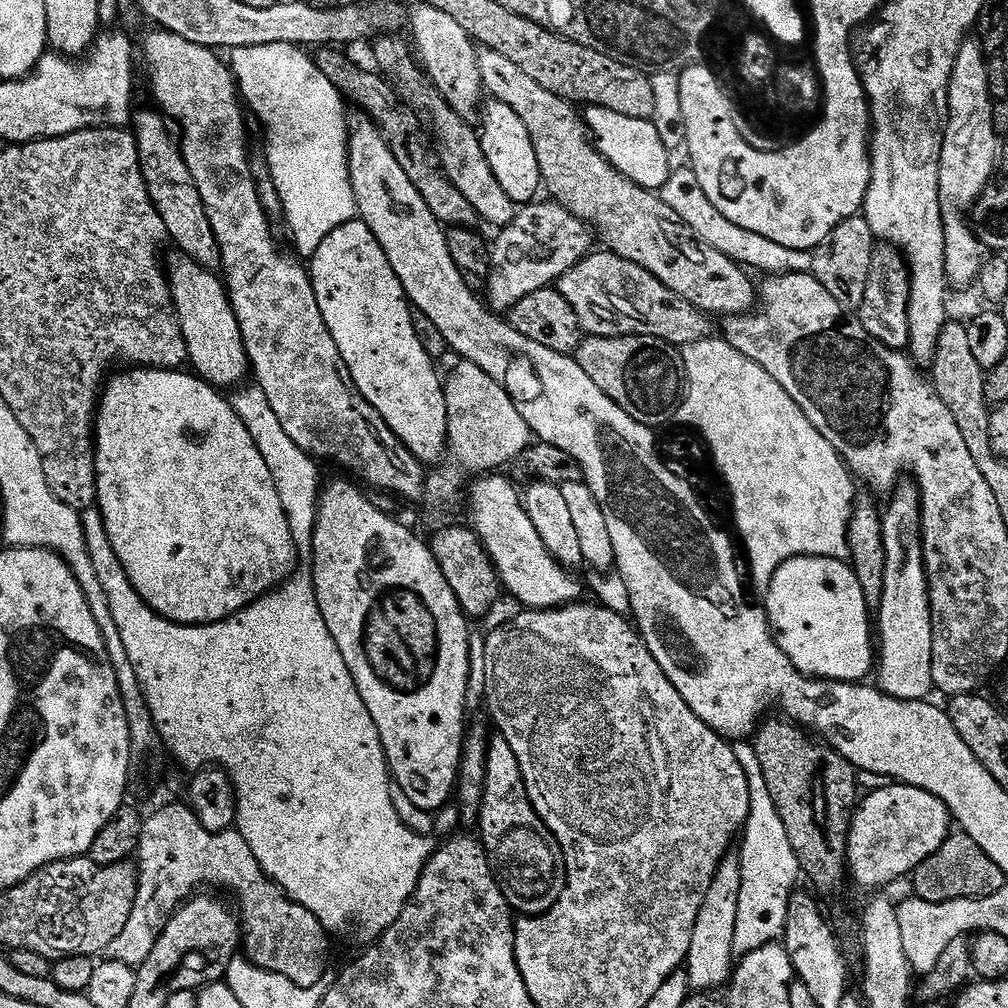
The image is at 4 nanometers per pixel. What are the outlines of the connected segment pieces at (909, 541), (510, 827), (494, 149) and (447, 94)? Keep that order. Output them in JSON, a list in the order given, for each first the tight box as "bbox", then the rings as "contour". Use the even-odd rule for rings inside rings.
[{"bbox":[878,478,934,701],"contour":[[[904,478],[890,493],[892,501],[882,512],[884,577],[878,605],[878,672],[880,691],[898,700],[927,701],[933,695],[932,659],[934,626],[924,565],[924,543],[920,537],[920,489],[915,480]]]},{"bbox":[478,734,566,916],"contour":[[[499,734],[488,741],[479,828],[478,839],[488,853],[492,873],[500,883],[509,908],[520,916],[540,916],[550,911],[566,886],[564,852],[560,843],[552,837],[552,831],[542,822],[542,818],[538,818],[526,794],[526,782],[522,778],[518,758],[514,750],[510,750],[510,742]]]},{"bbox":[479,99,542,206],"contour":[[[493,99],[483,105],[482,116],[483,112],[484,128],[479,129],[480,145],[486,154],[486,162],[490,162],[490,170],[494,170],[494,178],[498,178],[498,186],[506,190],[508,197],[517,206],[533,203],[539,197],[536,195],[542,192],[538,154],[534,154],[534,144],[522,126],[522,118],[518,118],[510,106]]]},{"bbox":[410,2,485,118],"contour":[[[417,2],[414,6],[411,5],[411,30],[412,36],[410,35],[410,40],[414,45],[415,55],[418,57],[424,71],[428,73],[428,79],[432,81],[432,87],[440,91],[442,98],[459,116],[472,118],[475,112],[477,115],[482,104],[480,96],[485,95],[484,83],[482,82],[482,74],[478,74],[477,47],[474,45],[474,41],[466,34],[466,30],[462,30],[462,26],[458,26],[458,22],[454,22],[454,18],[450,18],[450,14],[442,14],[442,10],[434,10],[434,6],[428,6],[423,2]]]}]

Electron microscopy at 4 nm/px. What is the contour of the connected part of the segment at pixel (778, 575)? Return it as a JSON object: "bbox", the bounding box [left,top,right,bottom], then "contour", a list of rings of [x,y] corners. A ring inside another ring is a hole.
{"bbox":[766,556,874,682],"contour":[[[795,556],[787,560],[774,574],[766,593],[766,611],[768,623],[772,625],[772,631],[776,637],[776,645],[790,658],[790,662],[798,671],[806,676],[811,676],[817,680],[842,680],[845,682],[864,682],[867,681],[868,671],[874,668],[874,624],[868,621],[870,606],[865,602],[862,588],[856,578],[856,573],[844,560],[835,560],[825,556]]]}

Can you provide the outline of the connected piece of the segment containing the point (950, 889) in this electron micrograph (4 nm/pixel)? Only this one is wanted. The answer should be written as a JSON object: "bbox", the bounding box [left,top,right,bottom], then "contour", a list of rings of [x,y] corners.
{"bbox":[910,834,1006,904],"contour":[[[952,834],[942,842],[942,846],[938,846],[938,850],[934,850],[934,854],[930,854],[930,858],[926,858],[926,862],[917,866],[910,883],[916,891],[913,892],[915,899],[941,904],[954,898],[982,898],[998,894],[998,890],[1006,887],[1006,878],[1000,867],[988,857],[986,850],[974,842],[974,838]]]}

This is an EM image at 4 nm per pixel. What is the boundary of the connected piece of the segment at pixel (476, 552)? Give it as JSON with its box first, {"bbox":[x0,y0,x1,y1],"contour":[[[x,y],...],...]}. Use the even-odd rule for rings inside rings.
{"bbox":[430,526,502,618],"contour":[[[468,526],[444,528],[433,540],[430,540],[430,547],[450,590],[454,590],[464,615],[469,618],[475,618],[475,616],[483,618],[490,610],[490,606],[494,606],[494,602],[500,599],[502,585],[492,559],[488,557],[488,552],[476,533]]]}

